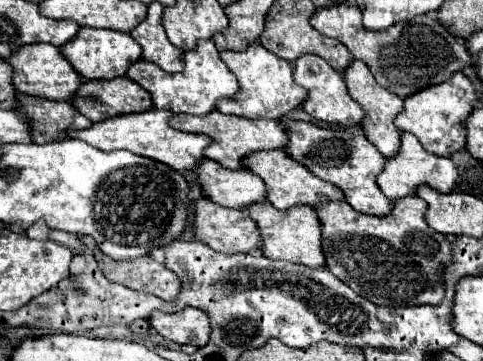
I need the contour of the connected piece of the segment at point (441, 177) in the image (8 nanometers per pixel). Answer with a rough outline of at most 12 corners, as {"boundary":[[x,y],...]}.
{"boundary":[[412,133],[376,183],[390,201],[418,185],[450,193],[452,159],[428,153]]}

